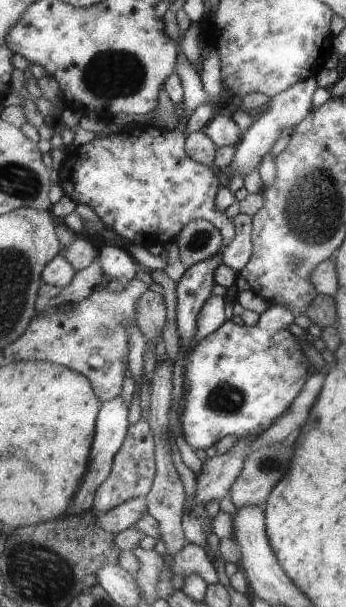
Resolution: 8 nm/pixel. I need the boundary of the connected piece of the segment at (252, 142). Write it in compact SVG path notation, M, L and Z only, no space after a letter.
M316 76L308 77L307 79L298 81L289 89L273 96L269 101L269 109L264 113L252 126L243 134L242 140L236 145L237 153L235 159L231 161L231 165L221 170L219 178L221 178L221 186L227 181L231 181L235 175L246 176L251 173L266 153L276 151L275 143L283 132L285 127L295 127L301 120L313 110L313 95L315 90L319 88Z

